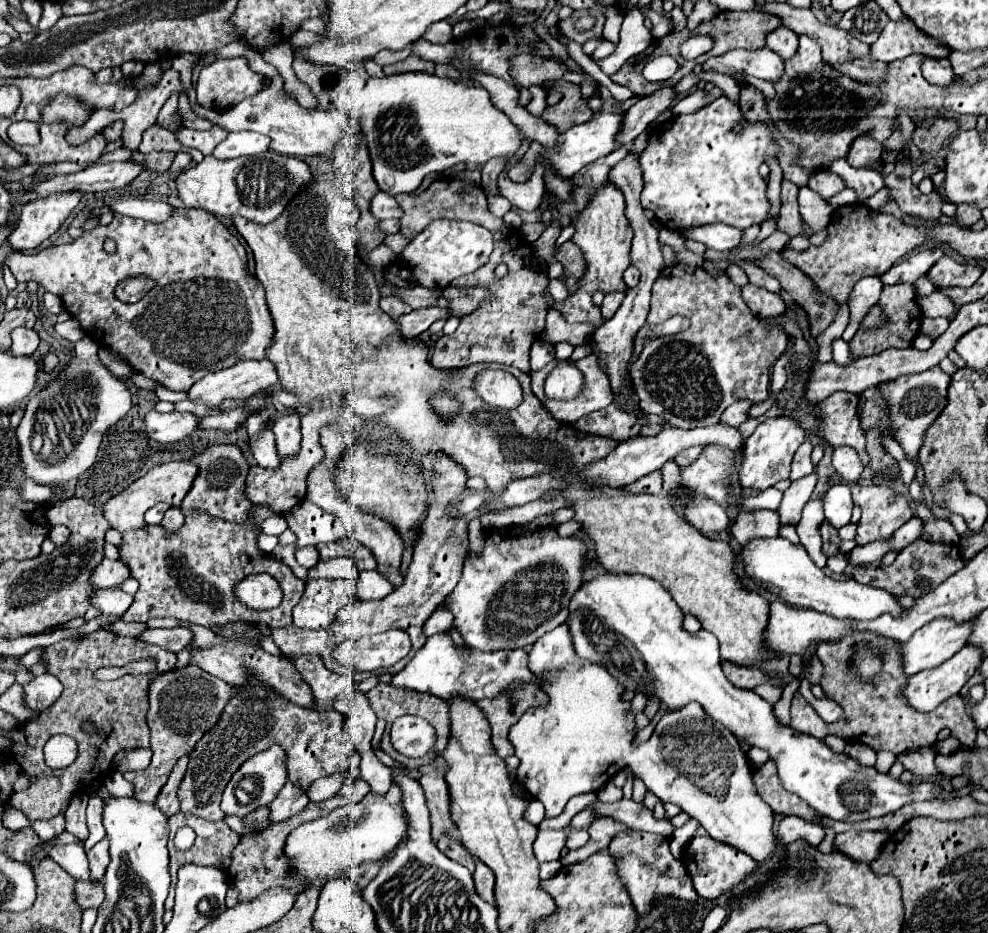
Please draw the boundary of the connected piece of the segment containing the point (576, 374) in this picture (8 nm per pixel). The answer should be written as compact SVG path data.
M561 364L545 380L545 394L553 400L577 398L585 386L585 376L575 366Z

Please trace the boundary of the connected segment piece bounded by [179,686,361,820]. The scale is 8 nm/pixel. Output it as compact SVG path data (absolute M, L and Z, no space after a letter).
M241 686L237 694L227 702L219 724L209 730L189 754L189 768L179 786L181 812L201 816L205 820L221 820L221 794L233 772L251 756L277 742L287 752L289 780L307 788L317 778L345 772L353 758L361 754L347 742L343 732L343 718L335 710L313 712L301 708L273 692L261 690L259 686Z

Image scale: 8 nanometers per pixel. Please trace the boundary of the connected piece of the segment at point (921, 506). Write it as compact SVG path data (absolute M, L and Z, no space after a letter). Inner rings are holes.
M924 503L915 504L919 518L925 522L925 530L923 530L921 538L933 540L933 542L945 542L945 544L959 542L959 536L948 520L935 518Z

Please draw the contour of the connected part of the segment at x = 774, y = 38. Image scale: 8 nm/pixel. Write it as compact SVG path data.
M781 26L777 30L773 30L771 34L767 34L767 46L777 52L783 60L789 60L795 52L797 52L797 34L793 34L793 30Z

